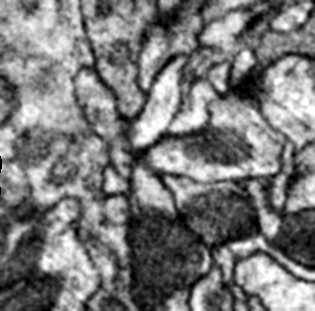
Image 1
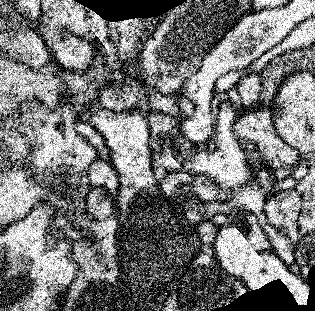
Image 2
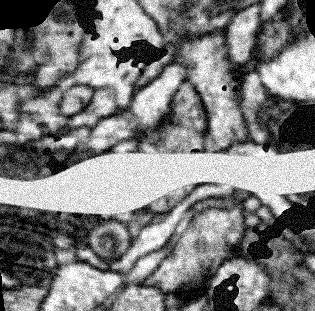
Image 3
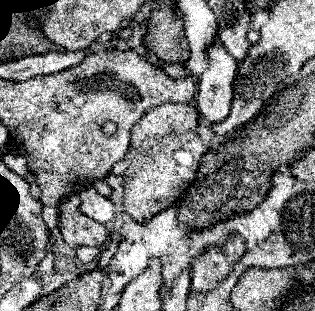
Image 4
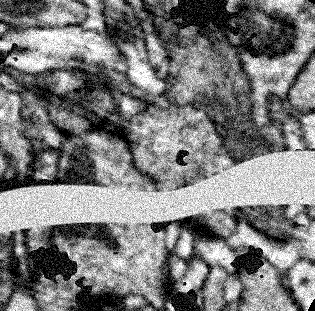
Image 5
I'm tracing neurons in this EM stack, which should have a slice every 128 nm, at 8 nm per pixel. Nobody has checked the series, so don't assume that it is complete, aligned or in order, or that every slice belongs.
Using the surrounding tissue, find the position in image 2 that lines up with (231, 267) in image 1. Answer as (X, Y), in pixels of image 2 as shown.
(219, 252)

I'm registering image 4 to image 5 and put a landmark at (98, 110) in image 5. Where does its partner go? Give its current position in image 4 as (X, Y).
(157, 74)

